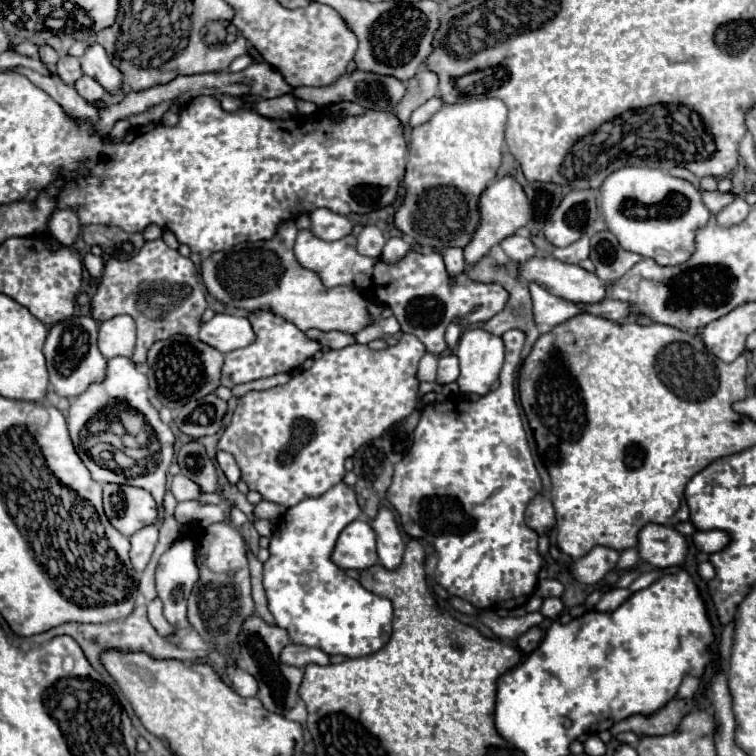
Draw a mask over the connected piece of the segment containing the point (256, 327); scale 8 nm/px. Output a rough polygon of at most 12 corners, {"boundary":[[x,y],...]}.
{"boundary":[[269,308],[247,318],[255,342],[225,354],[233,388],[301,368],[321,350]]}

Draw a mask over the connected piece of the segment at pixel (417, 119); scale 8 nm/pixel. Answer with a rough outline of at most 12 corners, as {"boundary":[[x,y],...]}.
{"boundary":[[435,96],[419,106],[409,120],[409,128],[425,124],[439,108]]}

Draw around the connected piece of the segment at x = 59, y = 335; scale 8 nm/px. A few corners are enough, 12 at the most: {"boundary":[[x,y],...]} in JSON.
{"boundary":[[71,316],[43,346],[51,388],[65,398],[103,382],[97,322]]}

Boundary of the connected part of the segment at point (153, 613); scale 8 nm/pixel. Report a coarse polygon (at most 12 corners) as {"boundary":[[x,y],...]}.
{"boundary":[[161,600],[149,602],[149,622],[163,636],[177,634],[163,616]]}

